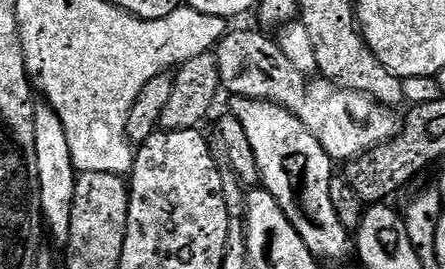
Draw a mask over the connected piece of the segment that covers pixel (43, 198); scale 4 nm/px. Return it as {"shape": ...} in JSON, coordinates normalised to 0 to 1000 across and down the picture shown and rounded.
{"shape":[[[92,390],[76,420],[76,554],[70,621],[79,639],[79,736],[88,758],[88,799],[106,848],[106,874],[142,911],[155,888],[160,851],[160,762],[169,732],[175,639],[160,599],[160,561],[151,539],[151,502],[142,457],[119,401]]]}

